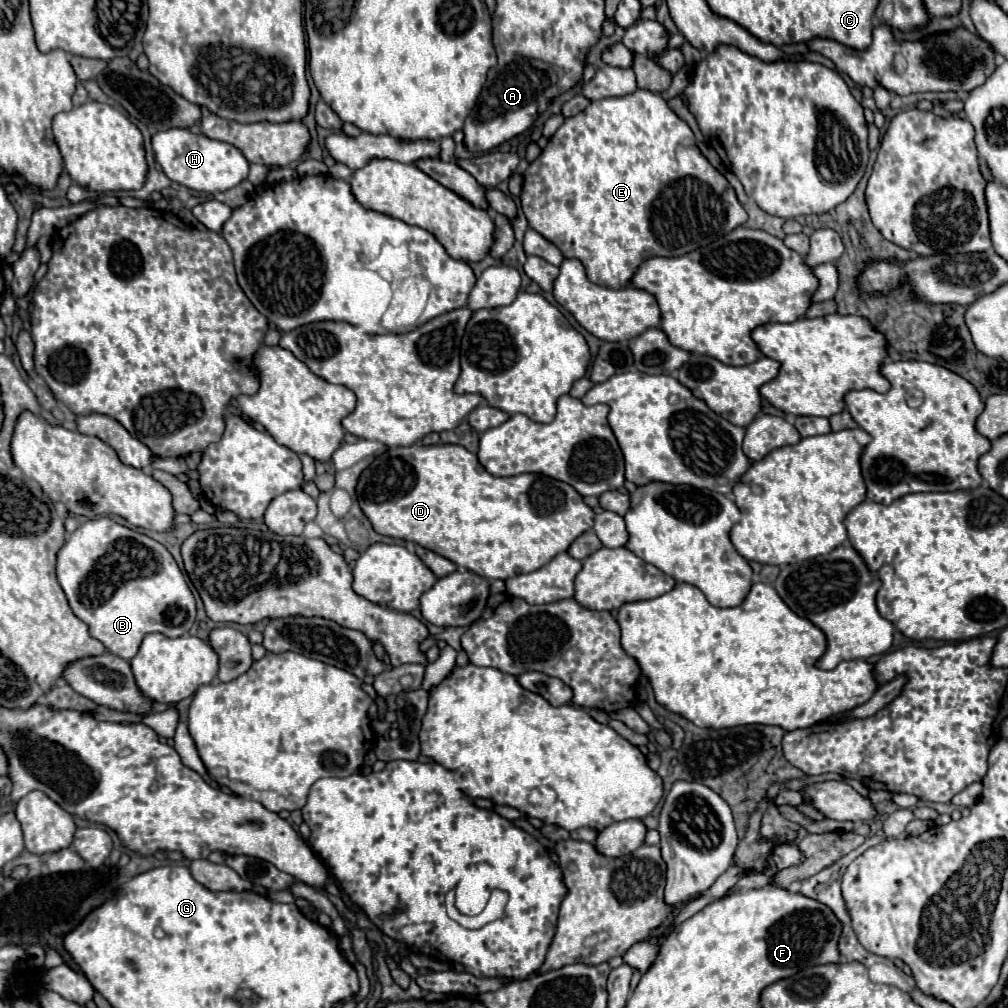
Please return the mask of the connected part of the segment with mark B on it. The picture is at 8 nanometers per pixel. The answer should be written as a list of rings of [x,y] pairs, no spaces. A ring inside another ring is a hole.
[[[98,516],[78,526],[64,542],[56,558],[56,574],[70,608],[74,614],[88,624],[90,636],[100,640],[112,654],[132,660],[146,634],[160,632],[170,638],[188,634],[196,620],[196,600],[180,572],[172,554],[156,540],[134,532],[108,516]]]

